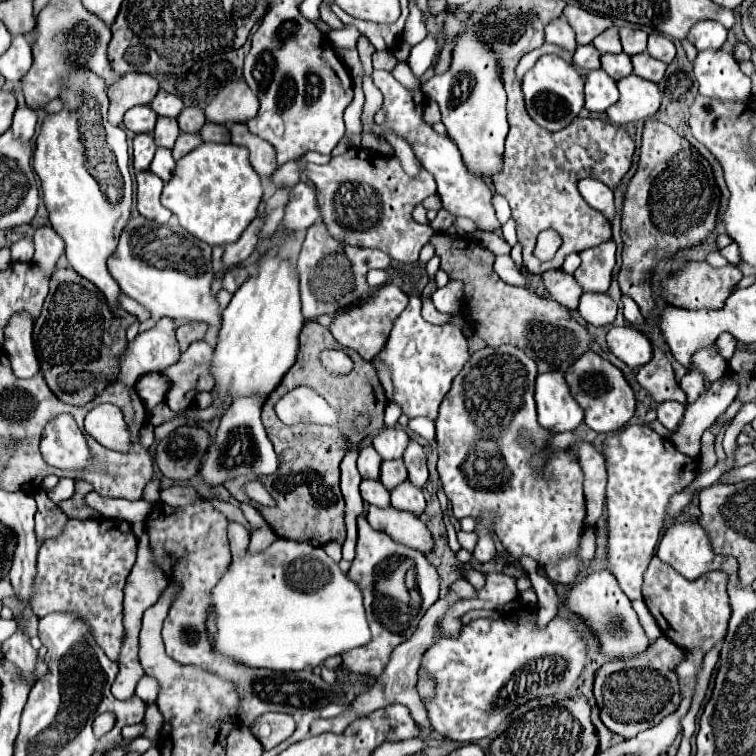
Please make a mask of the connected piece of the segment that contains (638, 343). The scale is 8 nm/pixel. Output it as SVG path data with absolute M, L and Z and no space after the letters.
M612 326L606 342L610 352L630 368L640 368L652 360L650 340L632 326Z

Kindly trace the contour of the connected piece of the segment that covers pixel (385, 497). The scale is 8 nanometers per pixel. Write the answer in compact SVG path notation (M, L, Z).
M362 480L360 494L366 504L378 506L378 508L390 506L390 492L386 488L382 488L380 480Z

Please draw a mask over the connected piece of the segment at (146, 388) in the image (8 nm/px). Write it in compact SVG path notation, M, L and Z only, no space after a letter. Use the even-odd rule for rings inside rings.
M144 374L138 384L136 392L142 396L142 402L148 410L152 410L156 404L160 404L170 388L170 380L164 374Z

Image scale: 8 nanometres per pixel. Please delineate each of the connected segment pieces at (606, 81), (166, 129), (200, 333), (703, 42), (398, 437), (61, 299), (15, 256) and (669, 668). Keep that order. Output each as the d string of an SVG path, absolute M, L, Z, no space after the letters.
M602 68L586 74L584 94L586 94L584 108L588 112L598 112L598 114L606 112L620 96L618 88L616 88L616 82Z
M158 118L156 122L156 128L154 128L154 140L156 140L156 146L162 146L162 148L172 148L176 138L178 138L180 130L178 130L178 122L176 120L170 120L170 118Z
M186 322L182 326L178 326L176 330L176 336L178 336L178 342L180 342L180 348L182 352L194 342L194 340L202 340L206 334L206 324L198 324L198 322Z
M702 20L692 26L688 34L688 42L694 44L698 50L710 50L710 48L718 50L726 42L726 34L728 30L722 24L712 20Z
M394 426L394 428L384 428L378 436L374 436L372 446L382 456L382 460L396 460L396 458L402 458L408 442L410 438L406 430L402 430L400 426Z
M72 268L56 270L50 278L50 292L34 322L34 348L40 372L50 390L66 404L86 404L118 374L118 354L126 348L126 328L136 318L120 310L116 318L106 296Z
M30 236L23 237L11 246L11 260L13 262L31 262L34 255L34 243Z
M660 636L642 656L602 664L594 680L594 696L602 722L622 738L634 738L638 732L656 726L670 712L676 712L682 700L676 666L682 656L682 648L678 648L666 636Z

